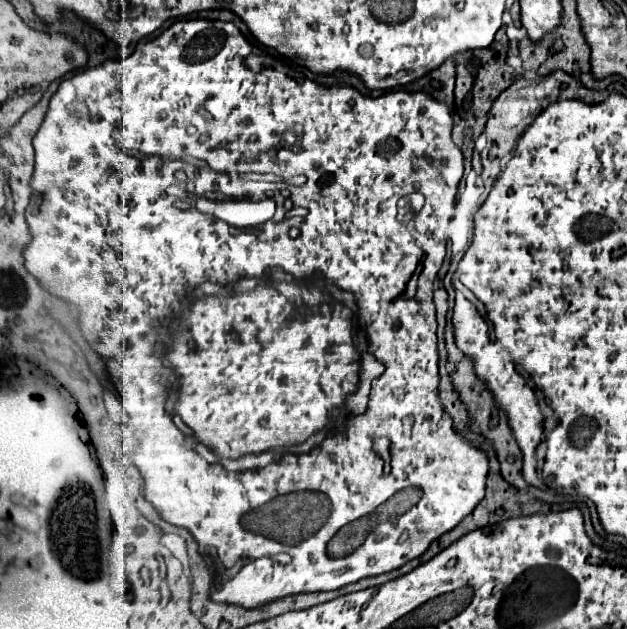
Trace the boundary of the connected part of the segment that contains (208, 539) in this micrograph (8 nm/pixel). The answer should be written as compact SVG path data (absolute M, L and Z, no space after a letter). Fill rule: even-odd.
M186 19L186 21L176 21L176 23L172 23L172 25L170 25L170 27L168 27L168 29L166 29L162 35L158 35L156 39L152 39L152 41L146 41L146 43L138 43L138 45L136 45L136 49L134 49L134 53L130 53L130 55L128 55L128 57L125 59L107 60L103 62L102 65L90 68L88 71L84 71L84 73L80 73L80 75L76 75L76 77L68 79L68 95L64 95L64 83L62 83L62 85L58 87L58 91L54 93L52 101L50 101L50 109L48 109L48 113L46 113L46 119L44 119L42 127L38 129L38 133L36 133L36 137L34 137L36 165L34 165L32 189L34 189L34 191L40 191L40 193L44 195L44 199L42 199L40 213L38 213L38 215L30 215L30 217L28 217L28 225L30 225L30 231L32 231L32 241L30 241L30 245L24 249L24 265L26 265L26 269L28 269L28 271L30 271L30 273L32 273L32 275L34 275L34 277L36 277L36 279L38 279L38 281L40 281L40 283L42 283L42 285L44 285L44 287L46 287L46 289L52 293L52 295L58 295L58 297L66 299L68 303L74 303L74 305L78 305L78 307L80 307L80 329L82 329L82 333L84 333L86 341L88 341L88 343L94 347L94 351L96 351L96 353L100 353L100 355L106 359L108 371L110 371L112 379L114 379L114 381L116 381L116 385L118 385L120 397L124 399L124 401L122 401L122 405L124 405L126 413L130 415L130 421L128 421L128 423L134 427L134 431L136 431L136 437L138 437L138 441L140 441L140 447L138 447L138 451L136 451L136 455L134 455L134 465L140 469L140 473L142 473L142 477L144 477L144 483L146 483L146 487L144 487L144 497L146 497L146 499L148 499L148 501L150 501L150 503L152 503L152 505L158 509L158 513L162 515L162 519L164 519L164 521L168 521L168 523L172 523L172 525L178 525L178 527L186 527L186 529L188 529L188 531L194 535L194 539L196 539L198 543L206 543L208 547L214 547L214 549L216 549L216 553L218 553L218 557L220 557L220 561L224 563L224 567L226 567L226 569L230 569L230 567L236 567L236 565L240 563L240 569L238 569L238 573L234 575L234 579L230 579L230 581L222 583L220 587L214 587L214 591L212 591L212 595L210 595L210 597L212 597L214 601L228 601L228 603L236 603L236 605L242 605L242 607L248 607L248 609L250 609L250 607L260 607L262 603L268 603L268 601L272 601L272 599L278 599L278 597L294 595L294 593L314 593L314 591L332 591L332 589L340 589L340 587L344 587L344 585L348 585L348 583L356 583L356 581L360 581L360 579L364 579L364 577L370 577L370 575L380 575L380 573L388 573L388 571L392 571L392 569L398 569L400 565L404 565L404 563L408 563L408 561L412 561L412 559L420 557L420 555L422 555L422 553L428 549L428 545L430 545L434 539L438 539L442 533L446 533L446 531L454 529L454 527L456 527L456 525L458 525L458 523L460 523L460 521L462 521L462 519L468 515L468 513L472 513L472 511L474 511L474 507L476 507L476 505L482 501L482 497L484 497L484 483L486 483L486 475L488 475L488 459L486 459L486 455L484 455L480 449L472 447L470 443L466 443L464 439L460 439L460 437L454 433L454 429L452 429L452 421L450 421L450 419L444 415L444 411L442 411L442 405L440 405L440 401L438 401L436 309L434 309L434 303L432 303L432 281L434 281L436 273L440 271L440 265L442 265L442 261L444 261L444 255L446 255L448 227L450 227L450 221L452 221L452 217L454 217L454 209L456 209L456 195L458 195L458 183L460 183L460 179L462 179L462 173L464 173L464 157L462 157L462 151L460 151L460 149L454 145L454 141L452 140L453 116L451 109L446 107L444 103L436 101L434 97L430 97L430 95L428 95L428 93L424 93L424 91L416 91L416 93L408 93L408 91L390 91L390 93L384 93L384 95L382 95L382 97L378 97L378 99L372 99L372 97L368 97L368 95L362 95L358 89L354 89L354 87L348 87L348 85L324 87L324 85L318 85L318 83L314 83L314 81L304 81L304 83L298 83L298 81L294 81L292 77L288 77L288 75L284 75L284 73L278 73L278 71L276 71L276 69L272 69L272 67L262 67L258 73L254 73L254 71L248 71L248 69L246 69L246 65L244 65L244 57L248 57L250 53L252 53L252 45L246 41L246 37L244 37L244 35L238 31L238 27L236 27L232 21ZM181 183L184 185L187 192L191 195L194 195L194 197L202 196L216 201L227 199L258 199L258 195L260 195L260 193L268 193L268 189L288 189L290 193L287 194L292 197L292 203L294 203L294 207L302 207L302 209L306 209L306 215L304 215L304 217L290 217L290 219L286 219L286 221L280 221L280 223L274 223L274 221L270 221L270 223L262 225L262 227L260 227L260 231L258 231L258 229L242 229L242 231L236 235L236 229L234 229L234 227L230 227L230 225L226 225L226 223L224 223L224 221L220 221L218 217L214 217L214 215L206 215L206 213L200 213L200 211L196 209L196 202L193 198L186 197L180 201L178 197L168 197L168 195L166 195L166 189L168 189L170 185L177 184L181 186ZM412 191L420 191L420 193L424 195L426 203L424 203L424 207L422 207L422 209L420 209L420 211L418 211L418 213L416 213L416 215L414 215L414 217L412 217L408 223L400 223L400 221L396 219L396 201L398 201L402 195L408 195L408 193L412 193ZM296 225L300 227L300 235L298 235L296 239L290 239L290 235L288 235L288 229L290 229L290 227L296 227ZM418 265L422 265L422 271L420 271L420 275L418 275L416 293L414 293L414 297L406 299L406 297L402 297L402 293L406 291L406 285L408 285L410 277L414 275L414 271L418 269ZM274 267L280 267L282 271L286 271L286 273L294 275L294 277L296 277L300 283L308 283L308 281L310 281L310 279L314 279L314 277L324 277L324 279L326 279L328 283L332 283L334 287L338 287L338 289L344 289L344 291L348 291L348 293L352 293L352 295L354 295L354 305L356 305L356 317L358 317L360 333L364 335L364 339L366 339L366 349L368 349L368 352L365 352L362 355L362 358L358 361L359 372L361 374L362 381L362 391L357 391L356 393L349 395L348 406L346 406L347 409L350 409L350 413L351 409L354 409L354 413L357 410L358 415L346 415L346 427L344 424L339 425L339 430L344 430L344 433L338 433L338 435L334 435L334 437L326 437L327 435L325 431L317 432L312 435L307 440L307 443L298 448L297 452L299 452L299 454L302 453L302 455L294 455L294 453L290 453L290 451L284 451L284 455L282 455L282 459L280 459L280 461L272 461L273 454L270 455L266 453L265 456L255 456L254 454L248 454L240 457L237 460L222 459L212 448L206 447L203 444L198 444L196 446L196 439L194 439L192 435L184 435L184 433L182 433L182 431L180 431L180 429L174 425L174 421L172 421L172 415L168 415L168 413L164 411L164 405L166 405L168 399L168 390L166 393L166 387L167 383L172 378L173 371L169 366L166 367L166 365L164 365L162 356L156 355L156 351L164 349L164 347L166 347L166 341L168 341L168 337L170 337L170 329L166 327L166 323L170 323L170 321L172 321L172 315L170 315L170 313L174 313L174 311L178 309L178 289L182 289L182 287L186 287L186 285L190 285L190 287L194 287L194 285L202 285L202 283L206 283L206 281L210 281L210 283L222 283L222 285L236 285L240 277L266 277L266 275L268 275L268 271L270 271L270 269L274 269ZM152 321L158 321L158 323L162 323L162 325L158 325L158 327L154 327L154 329L152 329ZM401 445L404 445L404 449L408 449L408 461L410 461L410 465L412 465L412 467L414 467L414 463L416 463L416 461L424 461L424 473L422 473L424 477L418 477L418 479L414 477L414 479L410 479L410 475L408 475L408 483L414 483L414 485L418 485L418 487L420 487L420 491L422 491L422 499L420 499L420 501L418 501L418 503L416 503L416 505L414 505L414 507L412 507L408 513L404 513L402 517L398 517L398 519L394 519L394 521L386 523L386 527L376 527L376 529L374 529L374 531L372 531L372 533L366 537L364 545L360 545L360 547L358 547L354 553L350 553L350 555L346 555L346 557L342 557L342 559L338 559L338 557L332 557L332 555L328 553L328 543L330 543L330 539L336 535L336 531L338 531L340 527L344 527L346 523L350 523L350 521L354 521L354 519L360 519L362 515L366 515L366 511L374 511L374 507L378 507L380 503L384 503L384 501L386 501L386 499L388 499L388 497L394 493L394 489L392 489L390 481L388 481L384 475L391 475L391 464L396 461L396 454L403 450ZM372 446L375 446L375 455L383 460L384 475L382 475L382 461L374 457ZM302 489L316 489L316 491L322 491L322 493L326 493L326 495L330 497L330 501L332 501L332 517L330 517L330 519L324 523L324 531L318 531L316 535L312 535L310 539L302 541L302 543L299 545L284 545L284 543L280 543L280 541L274 541L274 539L270 539L270 537L252 539L252 541L264 541L264 543L254 543L254 545L248 545L248 535L252 535L252 531L248 531L248 529L242 525L242 517L244 517L244 515L246 515L250 509L262 507L264 503L268 503L270 499L274 499L274 497L278 497L278 495L282 495L282 493L292 493L292 491L302 491Z

